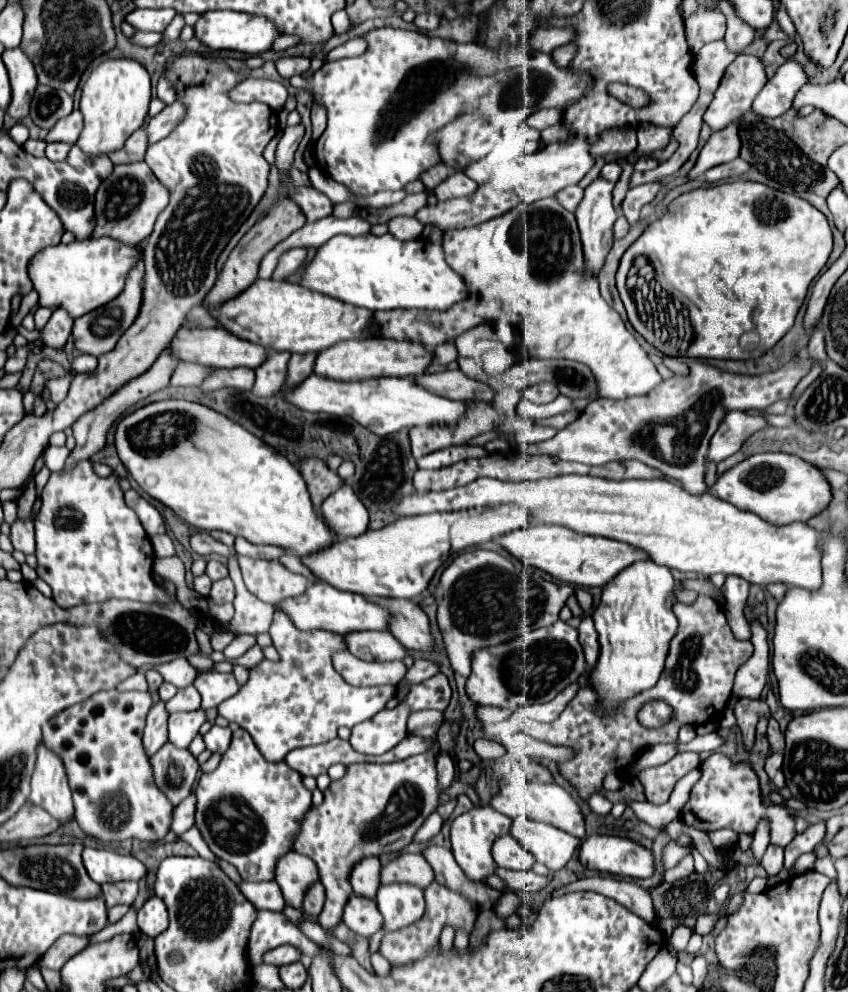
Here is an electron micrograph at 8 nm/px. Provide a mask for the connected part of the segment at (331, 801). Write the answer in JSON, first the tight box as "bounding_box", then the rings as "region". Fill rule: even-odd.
{"bounding_box":[293,752,439,934],"region":[[[425,752],[391,764],[349,764],[345,776],[323,792],[323,804],[313,806],[305,816],[293,850],[309,856],[319,868],[327,892],[319,924],[327,934],[343,920],[343,908],[353,894],[349,882],[353,866],[369,856],[399,852],[413,840],[425,818],[435,812],[439,802],[435,762],[437,756]]]}

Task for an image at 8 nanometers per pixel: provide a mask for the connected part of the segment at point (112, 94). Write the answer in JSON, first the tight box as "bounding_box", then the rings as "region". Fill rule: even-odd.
{"bounding_box":[77,58,151,154],"region":[[[107,58],[97,68],[93,68],[89,80],[83,86],[81,96],[81,114],[83,130],[77,138],[77,146],[89,154],[111,154],[123,148],[125,140],[143,126],[151,100],[151,80],[147,70],[129,58]]]}

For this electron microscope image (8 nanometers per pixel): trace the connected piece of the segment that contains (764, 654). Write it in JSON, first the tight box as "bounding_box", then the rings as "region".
{"bounding_box":[732,622,769,699],"region":[[[753,622],[751,624],[751,632],[753,632],[751,644],[755,646],[755,652],[753,652],[753,656],[745,664],[741,665],[736,672],[732,693],[735,696],[739,696],[739,698],[758,699],[767,684],[769,673],[769,644],[767,644],[767,632],[765,632],[765,628],[759,622]]]}

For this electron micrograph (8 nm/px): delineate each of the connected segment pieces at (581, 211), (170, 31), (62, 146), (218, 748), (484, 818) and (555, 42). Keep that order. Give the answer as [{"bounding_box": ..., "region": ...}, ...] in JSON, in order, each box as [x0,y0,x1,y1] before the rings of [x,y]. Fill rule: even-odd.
[{"bounding_box":[575,178,617,276],"region":[[[595,178],[587,188],[585,188],[585,198],[581,200],[579,208],[575,210],[579,232],[581,232],[581,244],[583,244],[583,256],[585,256],[585,274],[587,276],[597,276],[599,270],[603,268],[605,256],[609,254],[613,246],[613,224],[617,220],[617,212],[613,210],[611,204],[611,190],[613,182],[605,178]]]},{"bounding_box":[161,16,183,44],"region":[[[175,16],[175,20],[165,28],[165,32],[163,32],[163,40],[161,40],[161,44],[169,44],[169,42],[175,42],[177,38],[179,38],[179,32],[181,32],[181,28],[183,28],[183,16]]]},{"bounding_box":[45,142,71,162],"region":[[[51,142],[51,144],[47,144],[45,156],[47,156],[49,160],[53,160],[53,162],[61,162],[61,160],[65,160],[65,156],[69,154],[69,150],[71,150],[71,144]]]},{"bounding_box":[203,724,231,754],"region":[[[213,724],[213,728],[203,738],[205,738],[205,744],[207,744],[207,748],[211,752],[223,754],[229,748],[229,744],[231,744],[231,730]]]},{"bounding_box":[451,806,511,880],"region":[[[479,806],[471,808],[465,814],[457,816],[451,824],[451,844],[453,844],[453,856],[461,870],[471,878],[471,880],[483,880],[485,876],[495,872],[495,862],[491,856],[491,846],[499,836],[509,834],[511,828],[511,818],[505,814],[493,810],[491,806]]]},{"bounding_box":[529,28,573,54],"region":[[[541,28],[541,30],[533,32],[533,36],[529,40],[529,46],[533,50],[551,54],[555,48],[559,48],[563,44],[569,44],[571,34],[573,34],[573,28],[549,28],[549,30]]]}]

